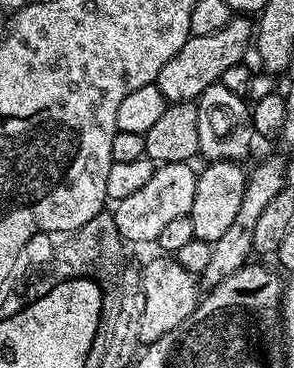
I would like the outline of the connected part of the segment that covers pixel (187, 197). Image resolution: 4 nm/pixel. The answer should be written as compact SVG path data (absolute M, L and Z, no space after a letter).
M188 163L157 164L153 168L150 180L134 195L115 202L113 219L117 224L125 242L149 241L155 243L158 234L170 224L173 219L182 219L191 214L194 207L194 191L196 190L197 170Z

